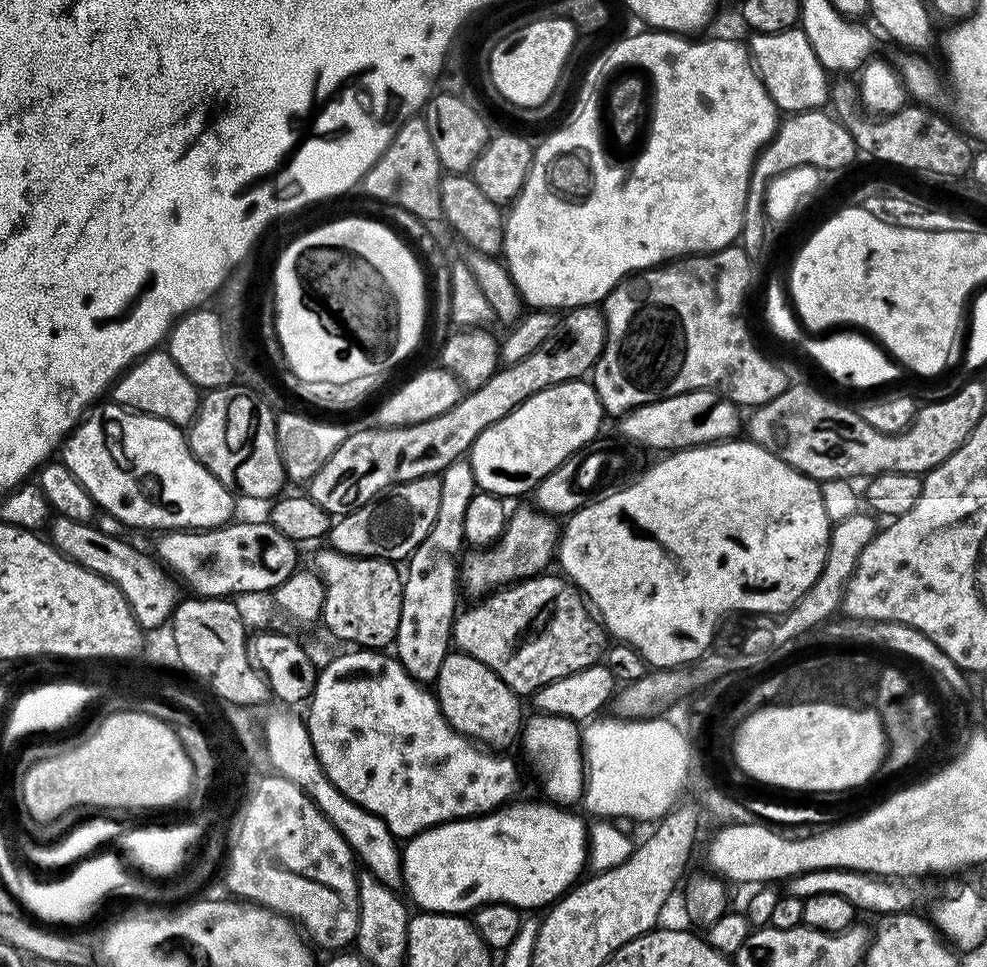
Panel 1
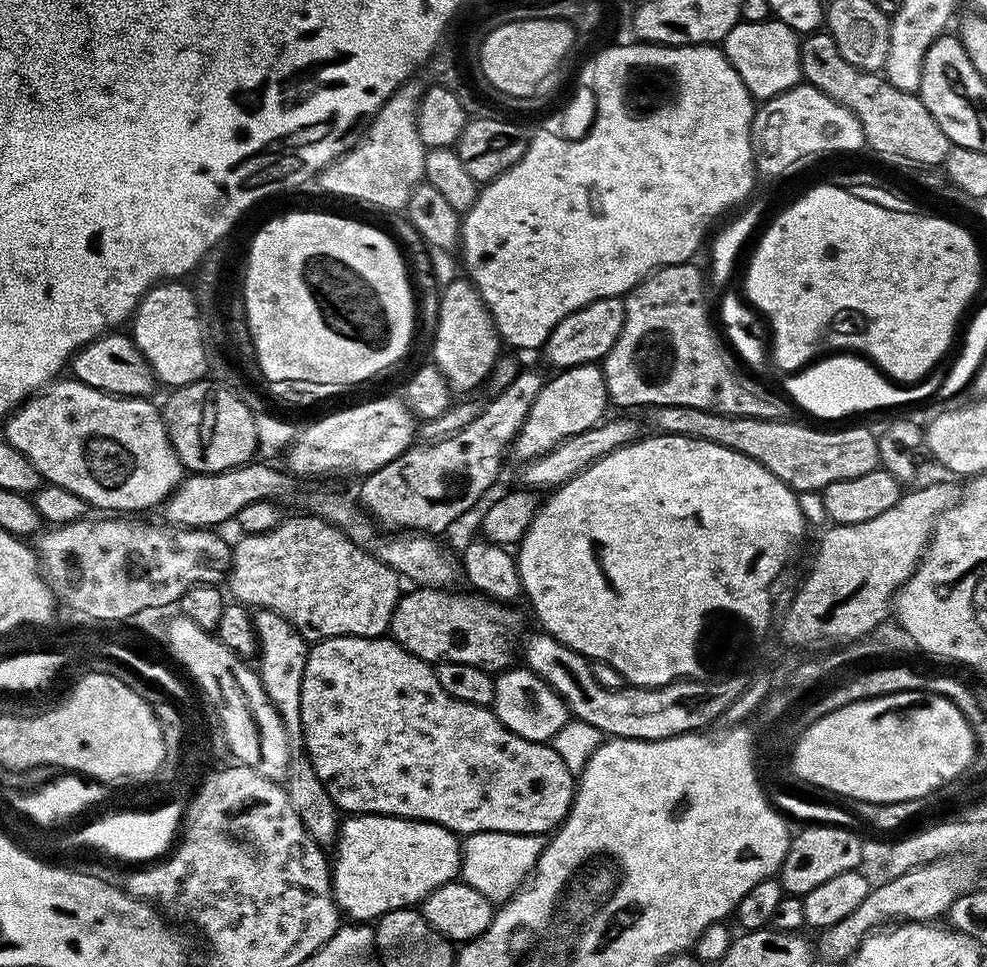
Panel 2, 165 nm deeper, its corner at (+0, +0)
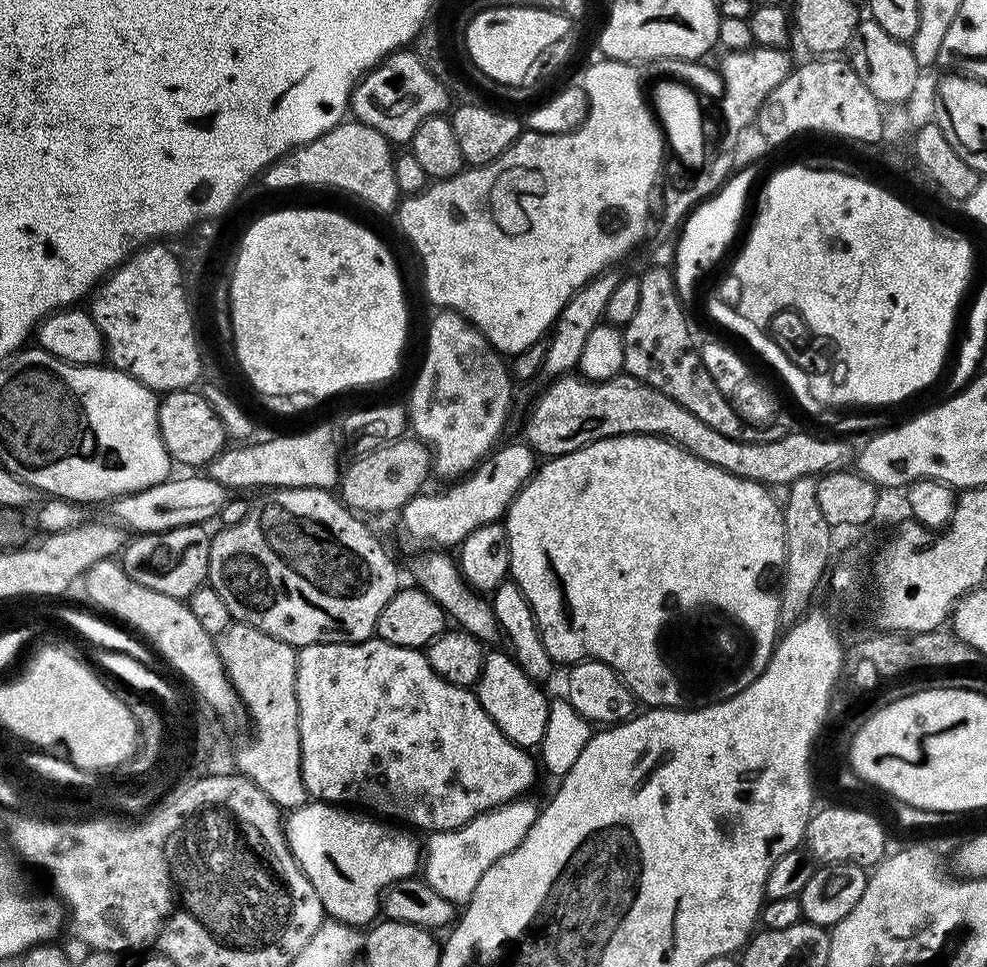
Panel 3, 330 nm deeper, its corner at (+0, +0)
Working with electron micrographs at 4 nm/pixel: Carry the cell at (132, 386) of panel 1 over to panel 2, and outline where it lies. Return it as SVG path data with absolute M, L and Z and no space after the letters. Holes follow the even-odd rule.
M108 330L97 336L100 336L97 340L77 350L72 360L71 375L86 386L109 392L111 396L151 397L151 392L158 388L158 381L152 372L151 362L141 354L135 339L128 334L123 336L120 330Z

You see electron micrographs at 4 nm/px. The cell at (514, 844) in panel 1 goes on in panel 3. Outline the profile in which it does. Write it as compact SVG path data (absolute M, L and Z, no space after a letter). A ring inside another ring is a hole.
M312 800L293 809L282 826L285 843L310 878L325 915L355 928L367 927L377 919L383 892L397 881L411 879L420 862L412 835L404 832L396 839L395 832L379 824L379 819L362 816L339 805Z

